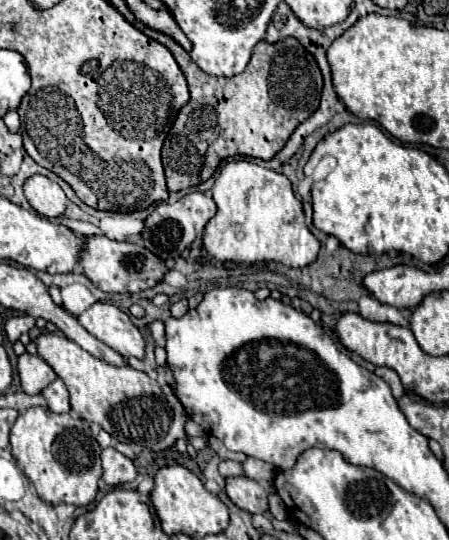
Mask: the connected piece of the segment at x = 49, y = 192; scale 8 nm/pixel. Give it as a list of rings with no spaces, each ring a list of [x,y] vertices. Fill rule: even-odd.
[[[33,174],[33,178],[27,178],[25,186],[25,198],[31,204],[33,210],[37,210],[45,218],[57,218],[65,212],[67,196],[61,190],[61,186],[47,176]]]

